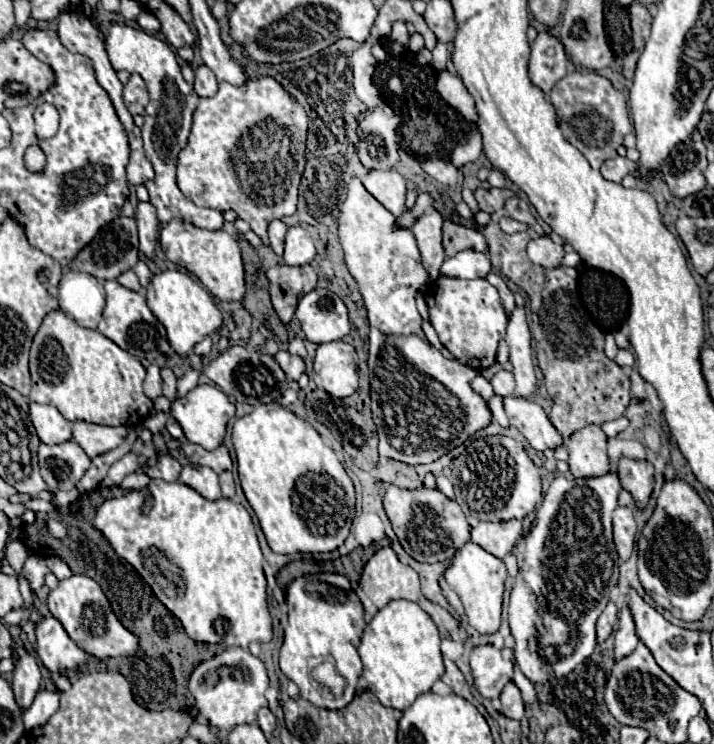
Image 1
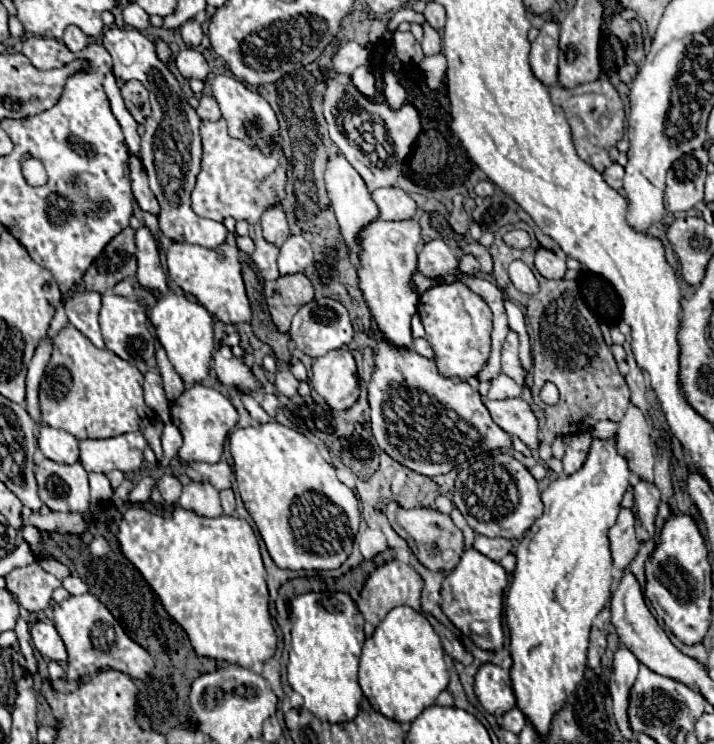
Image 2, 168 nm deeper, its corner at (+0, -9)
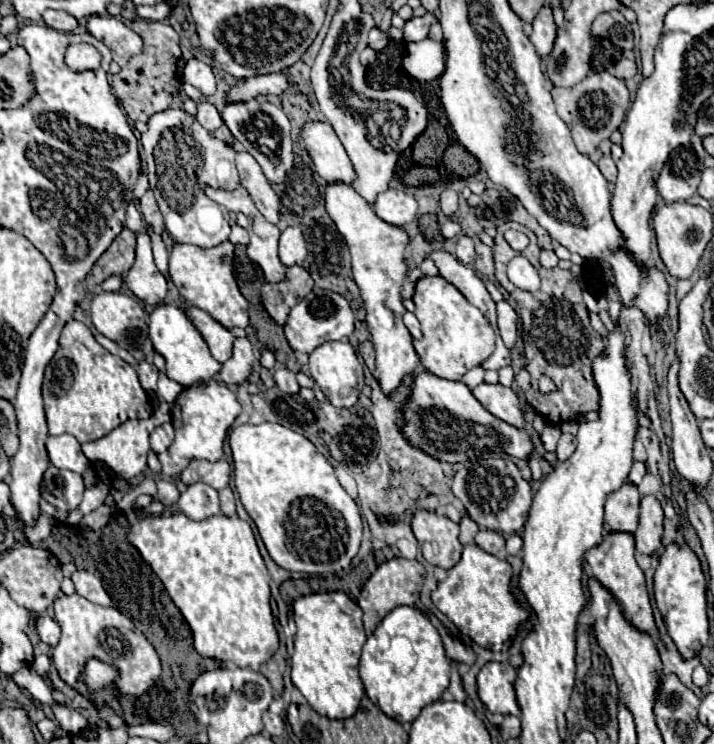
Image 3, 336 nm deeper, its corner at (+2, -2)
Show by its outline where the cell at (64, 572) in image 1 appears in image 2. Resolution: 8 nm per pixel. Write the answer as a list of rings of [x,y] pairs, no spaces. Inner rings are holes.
[[[68,576],[68,578],[62,582],[62,586],[64,586],[70,594],[74,594],[74,596],[80,596],[80,594],[88,592],[88,584],[86,584],[84,580],[76,578],[76,576]]]

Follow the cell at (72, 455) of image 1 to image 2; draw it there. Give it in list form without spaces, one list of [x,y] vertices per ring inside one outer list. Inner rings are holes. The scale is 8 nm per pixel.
[[[38,456],[36,466],[38,466],[36,468],[38,494],[50,510],[54,510],[54,512],[86,512],[88,502],[90,502],[90,496],[88,496],[90,488],[88,488],[88,474],[86,474],[86,470],[82,468],[80,462],[66,466],[66,464],[52,462],[44,456]]]

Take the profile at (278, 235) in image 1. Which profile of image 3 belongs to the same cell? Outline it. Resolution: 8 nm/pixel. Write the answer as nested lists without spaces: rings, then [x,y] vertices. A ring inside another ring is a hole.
[[[236,153],[236,167],[240,171],[240,183],[248,189],[252,201],[266,221],[278,225],[280,221],[280,197],[276,195],[272,183],[262,173],[262,167],[250,153]]]

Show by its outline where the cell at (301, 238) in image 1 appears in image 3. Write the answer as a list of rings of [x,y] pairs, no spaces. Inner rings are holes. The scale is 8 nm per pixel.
[[[286,227],[280,235],[280,261],[290,267],[290,265],[302,265],[306,259],[308,249],[306,249],[306,239],[298,227]]]

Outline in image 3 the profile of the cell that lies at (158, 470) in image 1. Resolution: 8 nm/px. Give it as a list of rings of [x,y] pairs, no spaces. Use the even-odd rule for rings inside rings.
[[[160,479],[158,481],[158,499],[166,507],[170,507],[172,503],[176,503],[178,501],[178,495],[180,495],[180,491],[178,491],[178,487],[172,481],[166,481],[166,479]]]

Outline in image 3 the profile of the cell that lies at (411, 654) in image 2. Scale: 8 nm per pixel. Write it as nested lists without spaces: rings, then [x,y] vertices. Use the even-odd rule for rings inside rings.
[[[408,605],[392,609],[378,623],[364,643],[358,669],[366,695],[398,723],[412,723],[422,707],[438,701],[450,677],[450,663],[436,627],[422,611]]]

